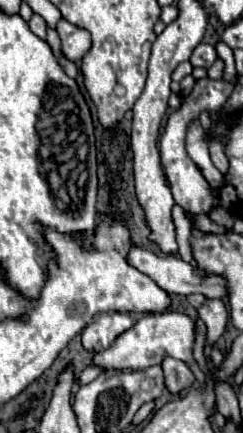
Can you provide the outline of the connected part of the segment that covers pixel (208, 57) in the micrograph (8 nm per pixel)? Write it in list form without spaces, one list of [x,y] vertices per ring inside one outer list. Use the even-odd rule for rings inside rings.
[[[199,43],[191,55],[191,65],[193,67],[203,67],[203,69],[209,69],[217,59],[217,53],[211,45],[207,43]]]

